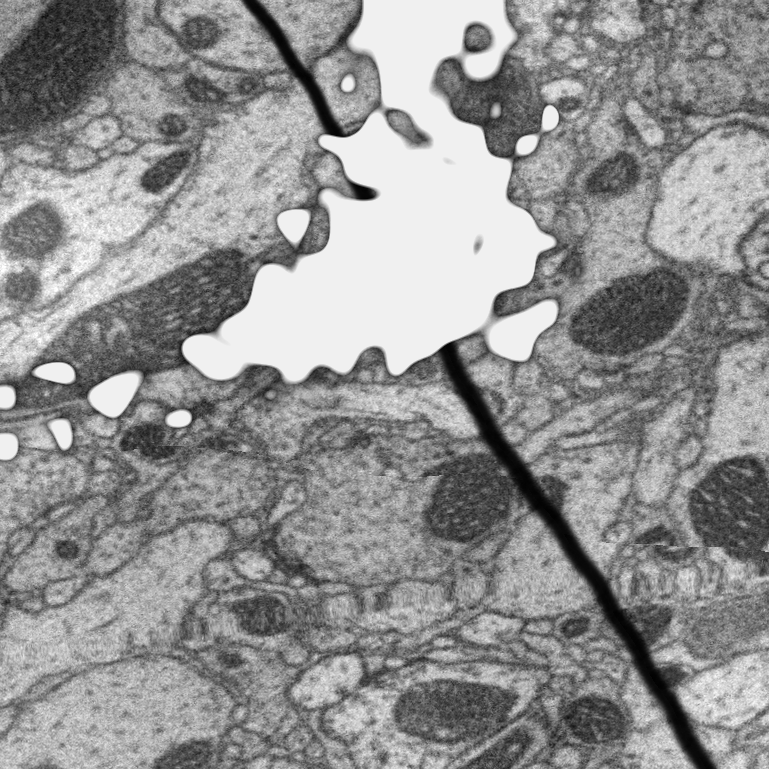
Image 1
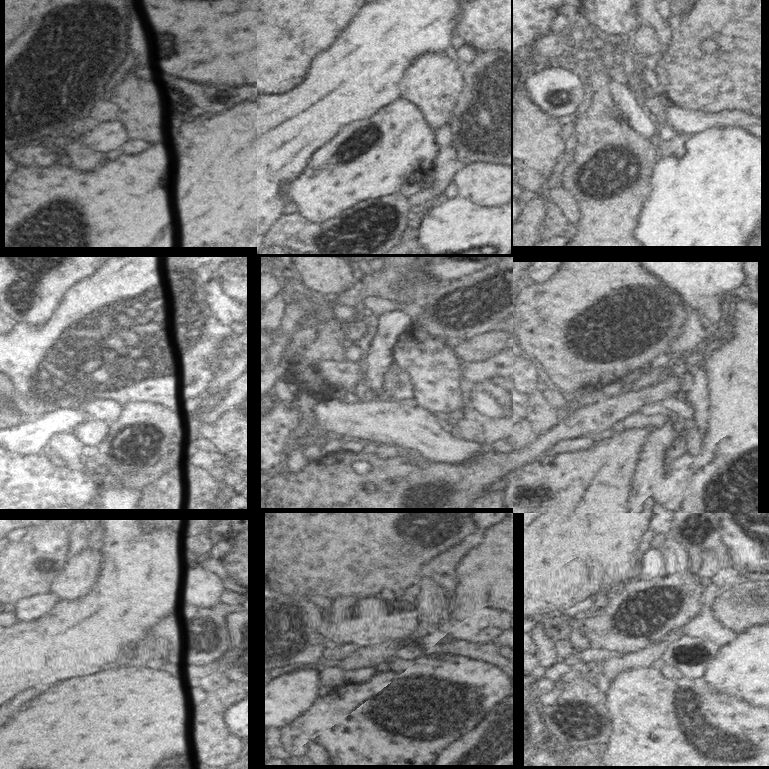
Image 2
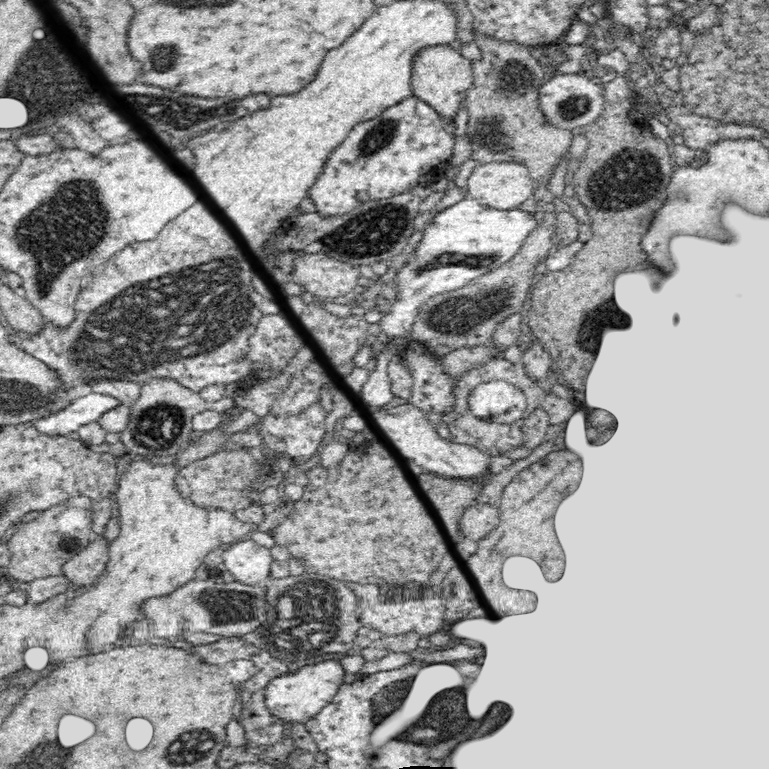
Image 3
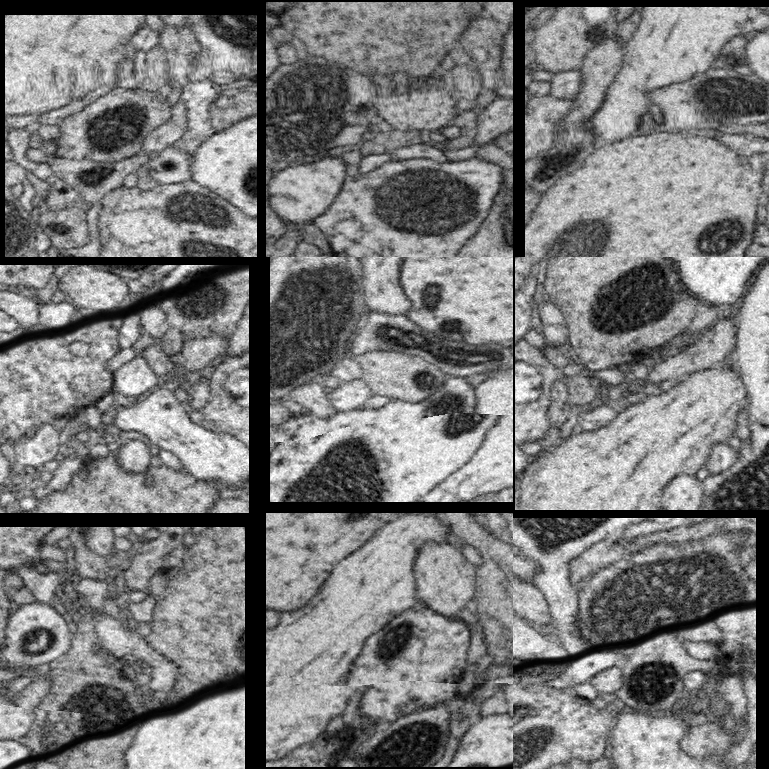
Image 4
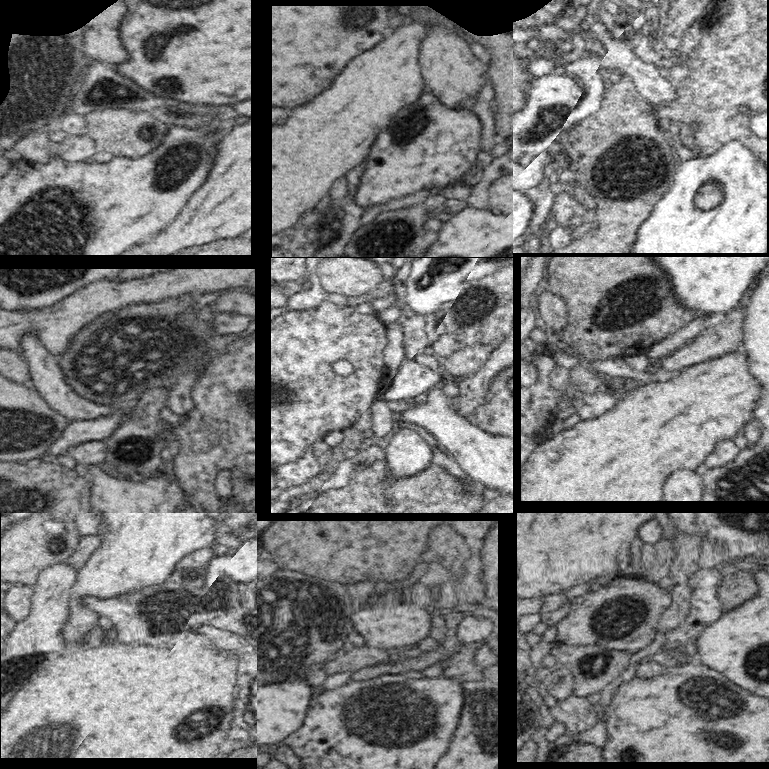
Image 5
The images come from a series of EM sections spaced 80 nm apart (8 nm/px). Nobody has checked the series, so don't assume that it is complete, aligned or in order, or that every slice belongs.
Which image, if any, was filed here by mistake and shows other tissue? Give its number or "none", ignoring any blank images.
none

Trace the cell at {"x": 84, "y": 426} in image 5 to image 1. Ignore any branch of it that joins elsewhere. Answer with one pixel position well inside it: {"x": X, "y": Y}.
{"x": 36, "y": 433}

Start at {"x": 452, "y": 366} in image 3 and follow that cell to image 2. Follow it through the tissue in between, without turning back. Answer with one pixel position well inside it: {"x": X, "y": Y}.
{"x": 483, "y": 347}

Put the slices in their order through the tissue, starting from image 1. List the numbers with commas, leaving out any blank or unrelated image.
1, 2, 3, 4, 5

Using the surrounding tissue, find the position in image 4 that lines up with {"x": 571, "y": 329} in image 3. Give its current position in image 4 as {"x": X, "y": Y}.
{"x": 589, "y": 302}

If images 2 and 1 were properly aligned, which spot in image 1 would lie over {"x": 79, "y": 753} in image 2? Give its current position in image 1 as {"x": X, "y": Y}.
{"x": 95, "y": 739}

